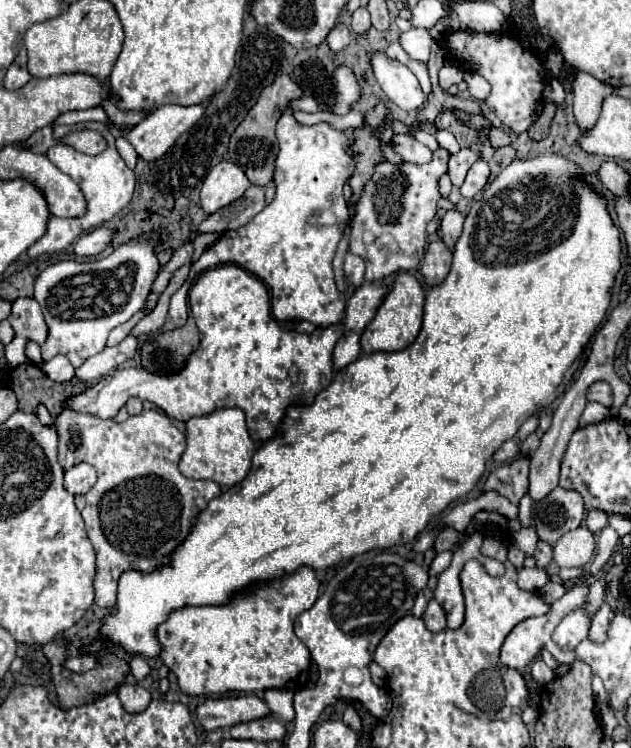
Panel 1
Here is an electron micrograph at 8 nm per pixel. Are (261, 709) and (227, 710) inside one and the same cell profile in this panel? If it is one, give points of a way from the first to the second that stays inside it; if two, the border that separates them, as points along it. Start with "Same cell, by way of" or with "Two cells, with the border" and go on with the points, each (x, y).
Same cell, by way of (236, 712)

